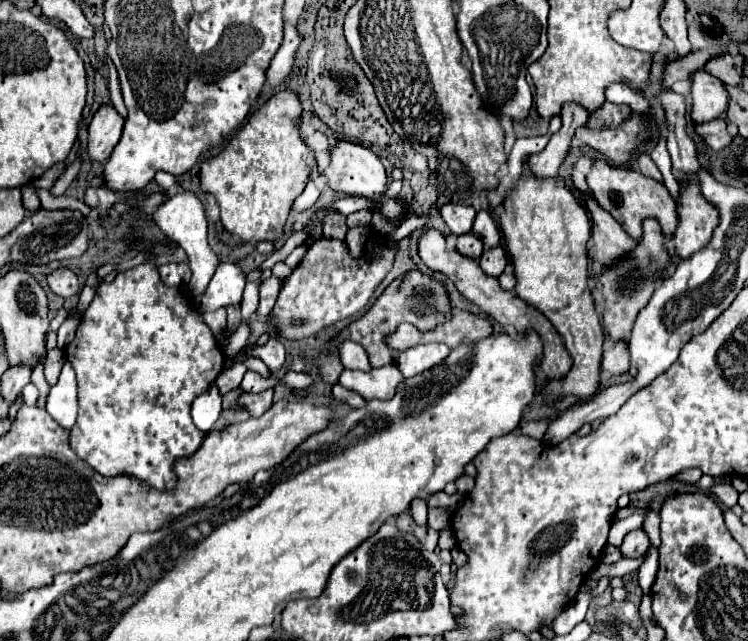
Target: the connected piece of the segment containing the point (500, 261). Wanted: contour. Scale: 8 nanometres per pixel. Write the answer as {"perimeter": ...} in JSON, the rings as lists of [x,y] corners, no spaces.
{"perimeter":[[[496,246],[496,248],[486,250],[482,254],[482,258],[480,258],[480,268],[488,276],[500,276],[504,272],[506,264],[508,264],[508,258],[506,258],[506,252],[504,252],[502,246]]]}

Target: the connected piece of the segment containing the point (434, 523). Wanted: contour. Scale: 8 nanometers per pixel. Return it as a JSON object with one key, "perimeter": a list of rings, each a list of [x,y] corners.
{"perimeter":[[[430,508],[428,512],[428,526],[432,530],[440,530],[440,528],[450,528],[450,514],[446,510],[440,508]]]}

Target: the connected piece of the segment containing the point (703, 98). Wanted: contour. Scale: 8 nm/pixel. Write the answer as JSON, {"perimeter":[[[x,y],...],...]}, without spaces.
{"perimeter":[[[698,70],[692,76],[692,120],[696,124],[720,118],[728,110],[728,90],[710,72]]]}

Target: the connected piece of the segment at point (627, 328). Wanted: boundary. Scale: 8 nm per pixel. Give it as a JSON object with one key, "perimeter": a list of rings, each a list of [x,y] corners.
{"perimeter":[[[644,220],[642,230],[642,238],[636,242],[636,250],[632,250],[628,260],[622,260],[612,268],[604,268],[604,272],[592,276],[592,298],[596,306],[604,308],[602,324],[606,332],[616,342],[626,344],[628,336],[632,334],[632,324],[652,298],[652,292],[660,286],[660,282],[666,280],[666,276],[672,276],[676,270],[676,264],[670,262],[670,254],[664,246],[664,232],[660,232],[660,224],[656,224],[656,220]]]}

